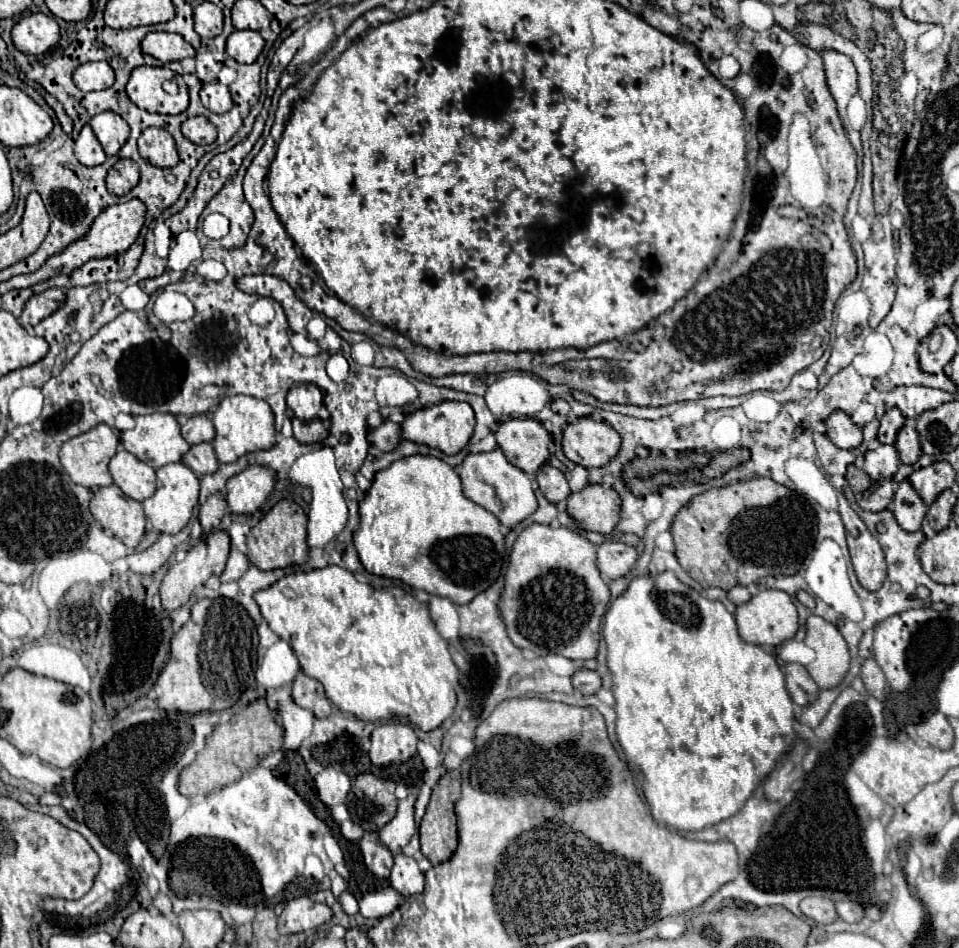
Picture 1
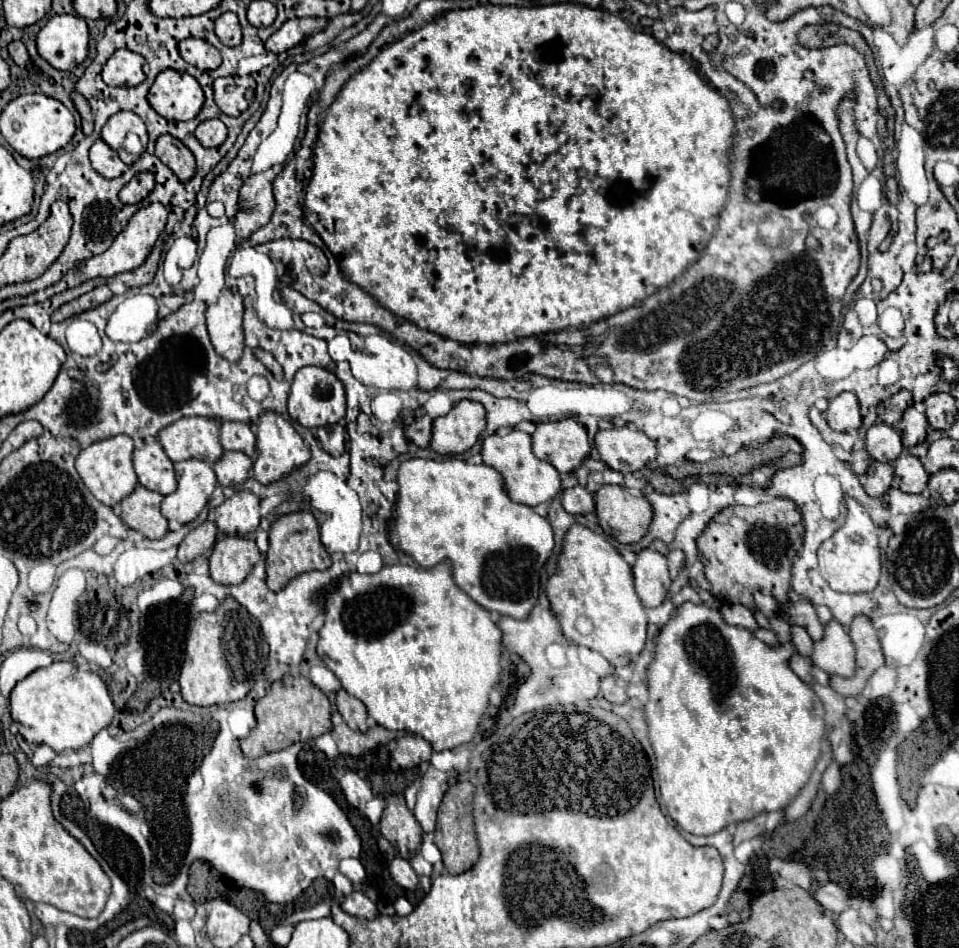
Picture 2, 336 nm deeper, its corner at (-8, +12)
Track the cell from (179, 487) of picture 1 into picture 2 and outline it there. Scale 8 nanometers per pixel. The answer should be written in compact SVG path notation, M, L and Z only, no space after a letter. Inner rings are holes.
M191 458L175 464L177 490L167 494L161 502L161 514L179 524L193 522L205 508L209 496L217 486L211 464Z

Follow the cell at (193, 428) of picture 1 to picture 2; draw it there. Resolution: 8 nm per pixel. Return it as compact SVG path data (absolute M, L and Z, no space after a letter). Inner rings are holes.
M221 422L219 440L225 450L239 450L247 456L255 456L255 434L247 422Z

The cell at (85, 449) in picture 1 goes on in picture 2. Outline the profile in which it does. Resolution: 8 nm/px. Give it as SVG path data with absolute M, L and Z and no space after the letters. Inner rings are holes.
M117 434L111 438L103 438L93 442L91 446L87 446L85 450L79 452L77 460L75 460L75 468L81 476L81 480L85 482L85 486L91 490L91 494L107 504L107 506L115 506L123 496L131 494L137 486L137 476L131 464L131 454L133 454L133 440L127 434Z

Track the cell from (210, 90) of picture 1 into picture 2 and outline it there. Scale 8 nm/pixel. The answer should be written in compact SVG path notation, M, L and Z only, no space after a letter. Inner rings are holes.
M227 76L213 82L215 102L227 116L239 116L255 100L255 80L251 76Z

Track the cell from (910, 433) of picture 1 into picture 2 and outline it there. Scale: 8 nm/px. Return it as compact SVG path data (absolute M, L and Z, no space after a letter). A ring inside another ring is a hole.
M909 406L903 414L903 420L899 422L899 432L903 438L903 444L907 448L921 444L927 436L927 418L925 414L917 412L913 406Z

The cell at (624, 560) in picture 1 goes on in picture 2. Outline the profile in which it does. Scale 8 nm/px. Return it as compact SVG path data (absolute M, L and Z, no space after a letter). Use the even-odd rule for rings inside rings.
M643 548L637 554L637 560L631 566L631 572L635 578L635 590L643 600L643 604L649 608L661 606L671 584L667 558L657 550Z

